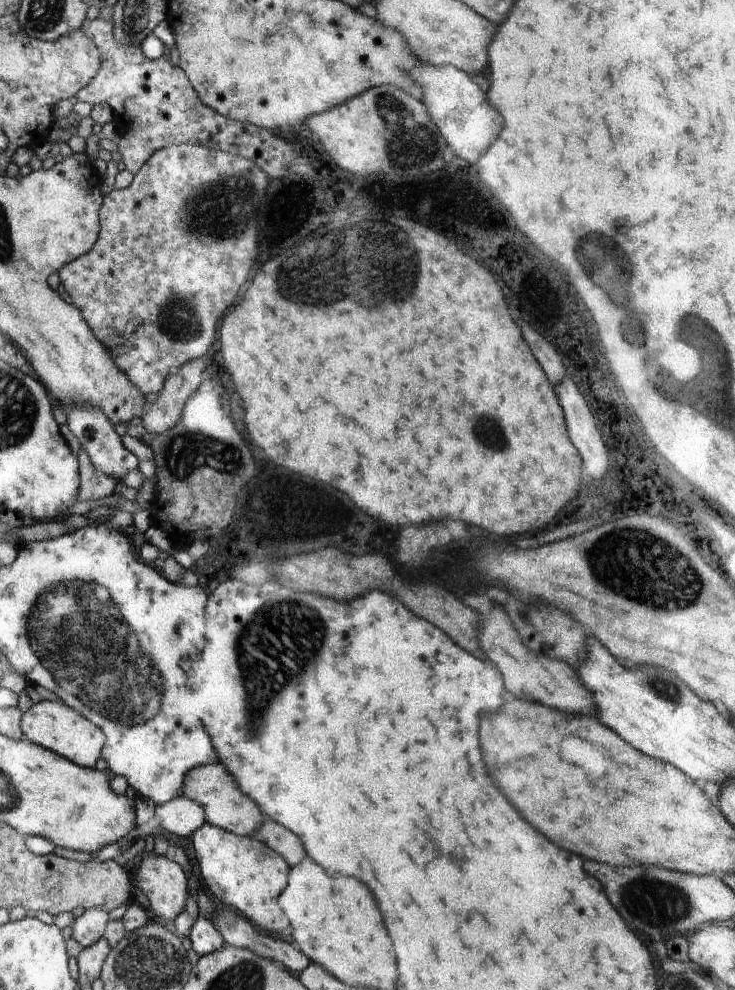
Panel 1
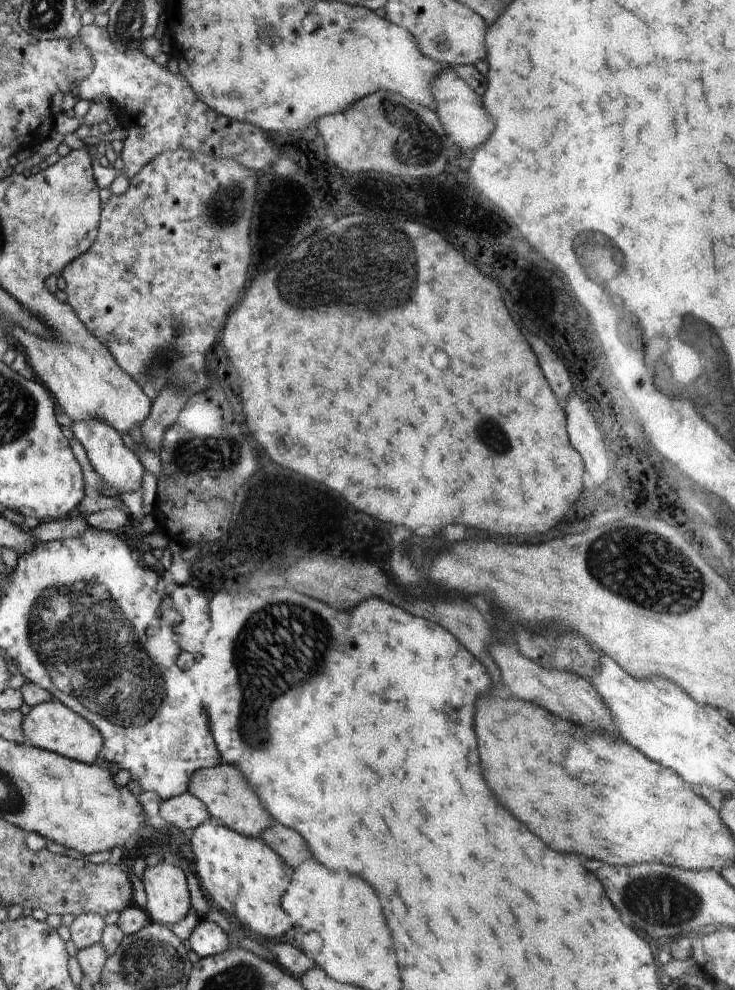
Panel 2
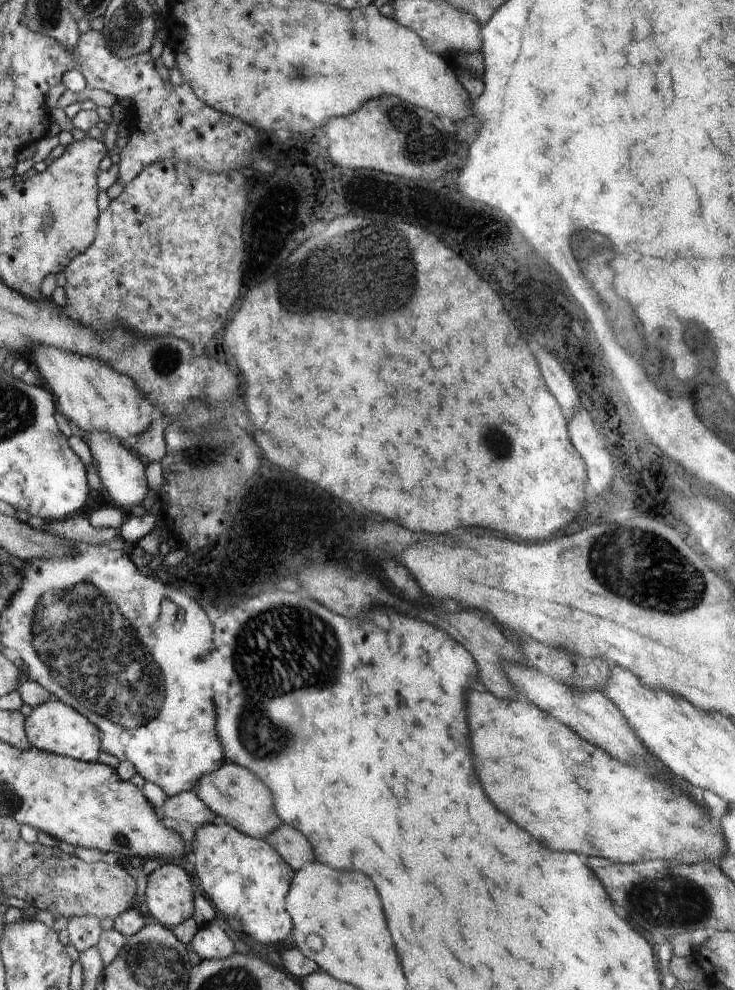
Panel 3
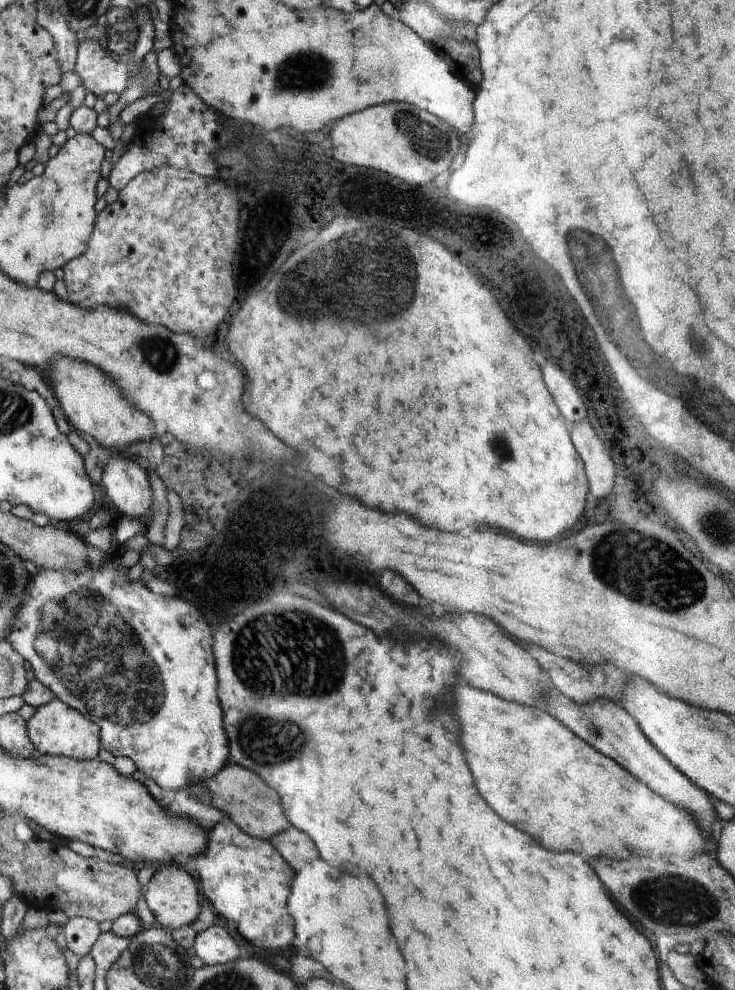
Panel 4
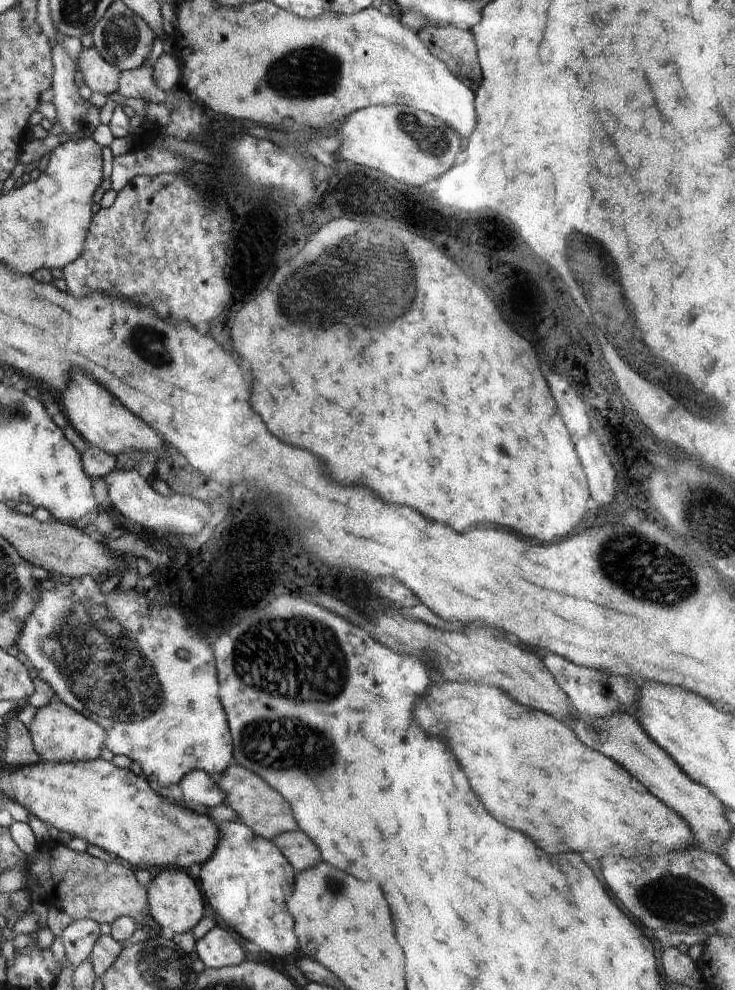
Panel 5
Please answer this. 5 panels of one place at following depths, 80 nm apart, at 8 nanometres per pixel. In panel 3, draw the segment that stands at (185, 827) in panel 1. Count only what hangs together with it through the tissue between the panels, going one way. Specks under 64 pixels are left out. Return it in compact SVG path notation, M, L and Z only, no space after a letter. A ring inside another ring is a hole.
M194 790L168 797L163 804L161 816L178 820L178 822L199 824L199 826L219 821L214 812L198 798Z

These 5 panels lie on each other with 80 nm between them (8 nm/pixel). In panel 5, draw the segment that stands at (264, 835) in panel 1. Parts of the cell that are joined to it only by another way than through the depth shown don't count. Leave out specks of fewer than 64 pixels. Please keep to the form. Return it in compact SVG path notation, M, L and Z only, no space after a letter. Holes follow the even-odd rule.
M299 829L284 832L273 839L273 844L290 862L295 873L304 872L316 862L320 862L320 852L304 832Z

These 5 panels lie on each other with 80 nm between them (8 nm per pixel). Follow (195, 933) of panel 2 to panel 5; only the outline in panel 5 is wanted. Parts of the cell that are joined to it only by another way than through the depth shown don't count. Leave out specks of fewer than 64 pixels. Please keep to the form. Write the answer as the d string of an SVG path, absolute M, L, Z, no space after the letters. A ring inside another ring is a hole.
M217 925L196 942L195 952L206 968L223 968L244 962L240 944Z

